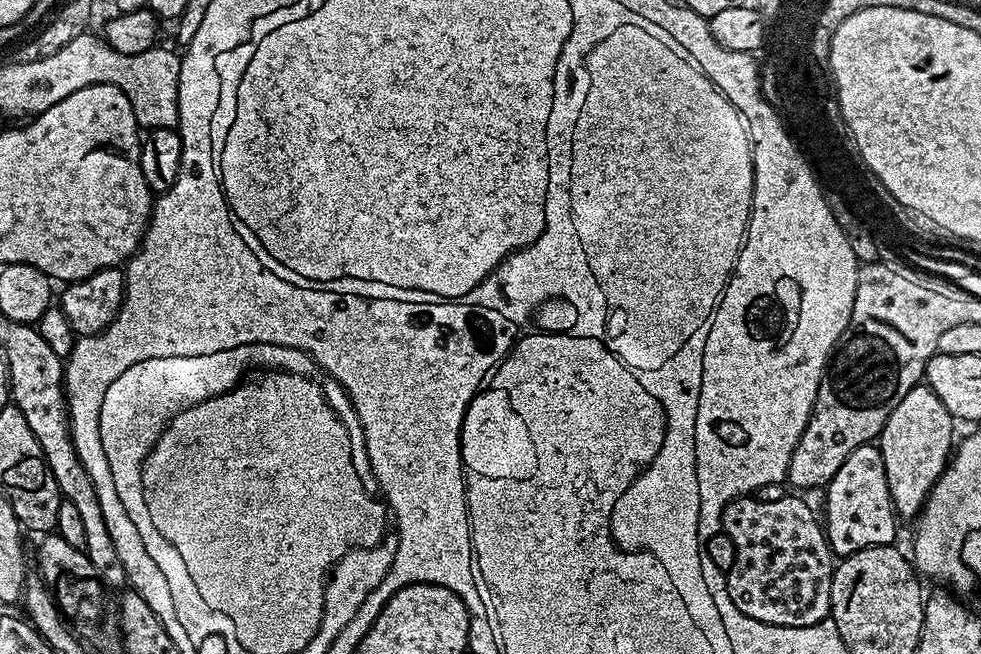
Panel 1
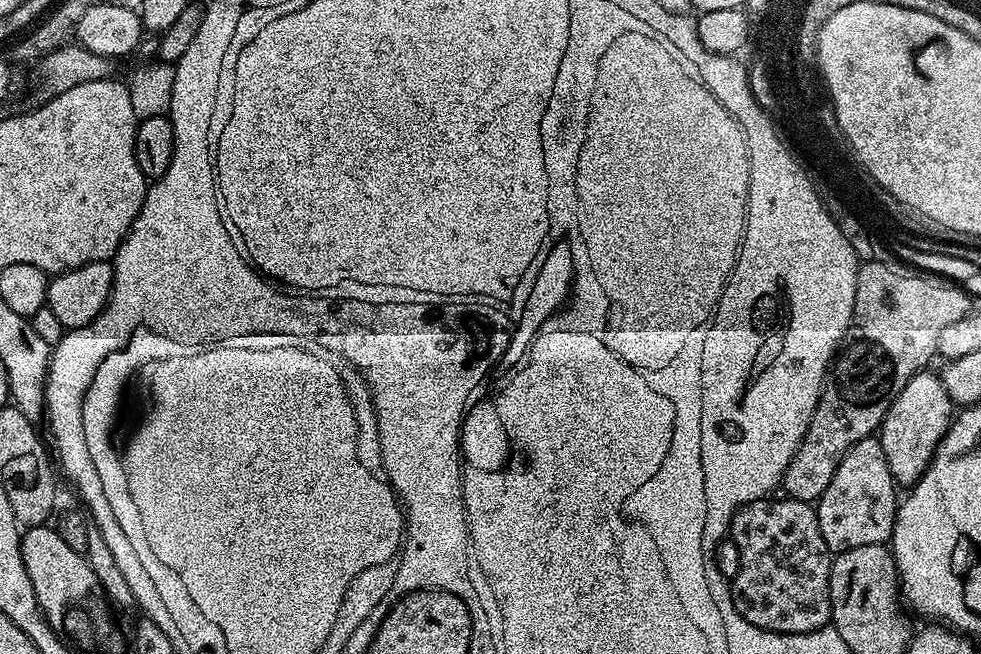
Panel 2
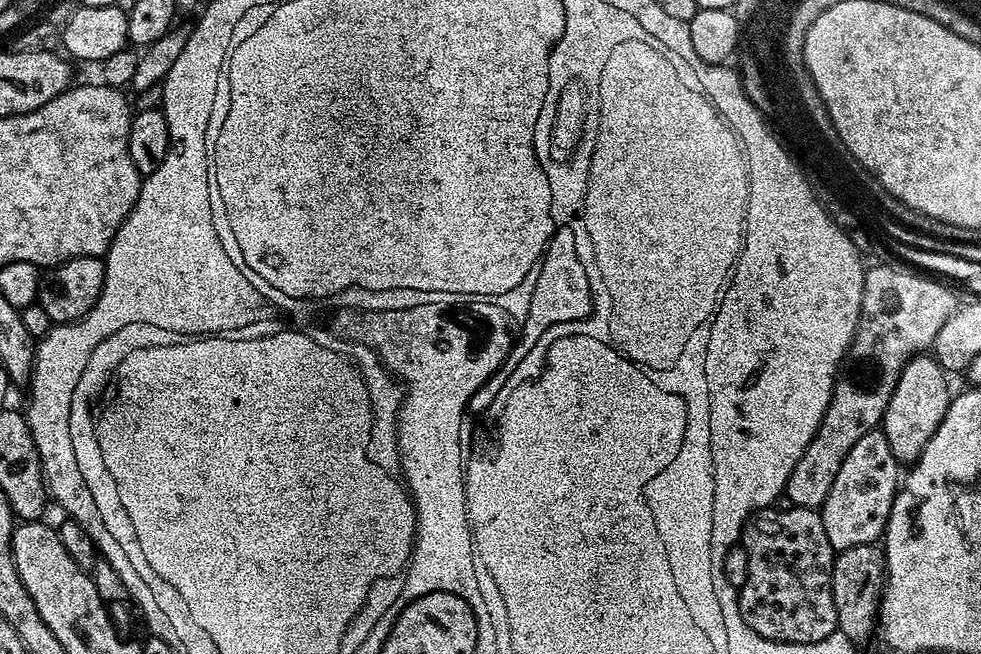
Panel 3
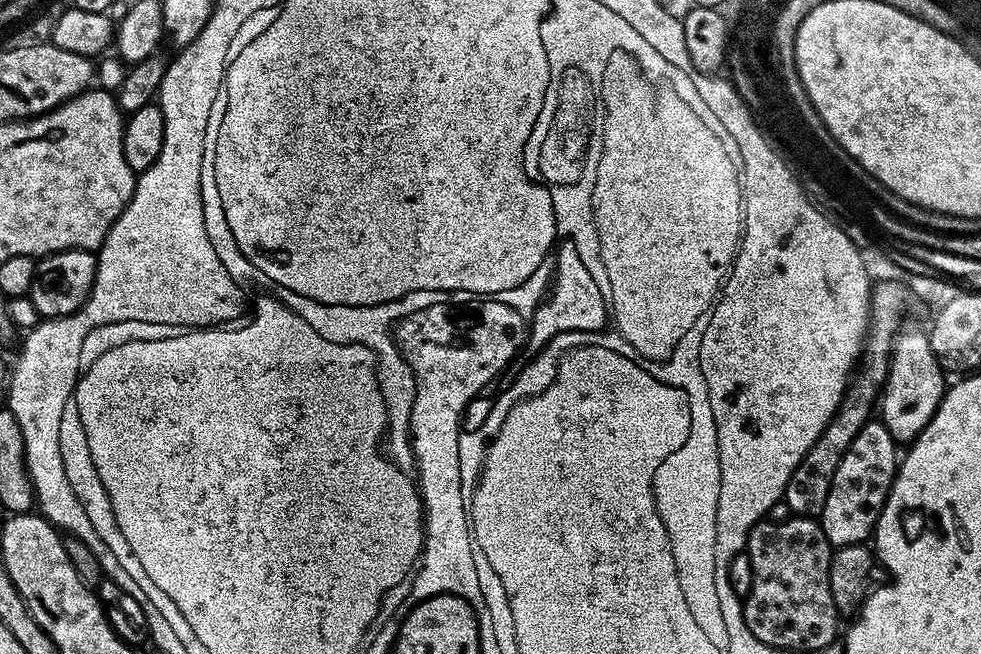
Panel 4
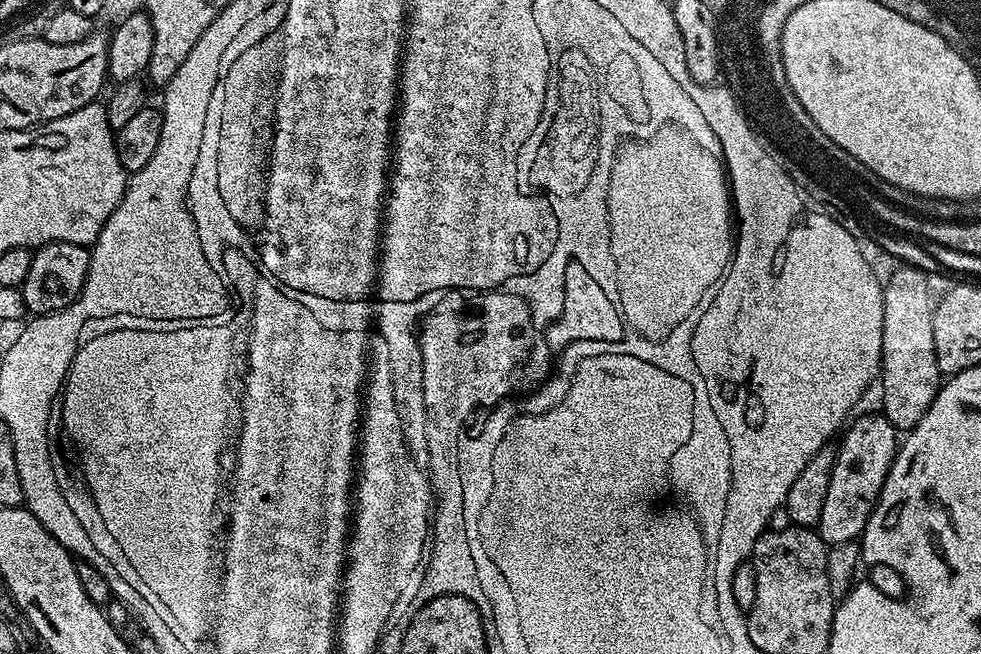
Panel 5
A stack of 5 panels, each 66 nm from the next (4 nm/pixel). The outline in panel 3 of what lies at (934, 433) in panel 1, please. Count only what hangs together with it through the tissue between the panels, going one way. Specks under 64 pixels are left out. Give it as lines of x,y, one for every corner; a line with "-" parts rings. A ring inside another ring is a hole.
917,354
900,370
900,377
894,386
894,394
890,394
890,402
884,411
882,430
886,434
886,442
890,442
890,450
901,465
911,466
922,454
926,442
938,430
942,418
948,409
950,391
948,380
939,362
928,354

